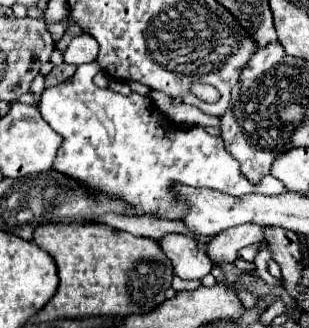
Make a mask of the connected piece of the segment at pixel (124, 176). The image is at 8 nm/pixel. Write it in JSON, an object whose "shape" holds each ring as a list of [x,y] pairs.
{"shape":[[[96,62],[80,64],[72,80],[46,88],[38,104],[42,118],[62,136],[60,154],[56,154],[52,170],[82,182],[82,186],[92,196],[104,194],[108,198],[124,200],[130,206],[128,214],[134,216],[146,214],[162,220],[184,220],[184,216],[188,214],[188,204],[178,196],[174,184],[184,184],[192,188],[212,188],[230,196],[242,196],[254,192],[276,196],[287,192],[285,186],[271,174],[266,175],[262,182],[255,186],[244,180],[236,158],[228,154],[220,136],[210,136],[202,126],[192,126],[186,130],[178,128],[172,120],[168,120],[154,108],[150,96],[140,96],[140,94],[122,96],[110,88],[98,88],[92,82],[98,70],[100,68]]]}

